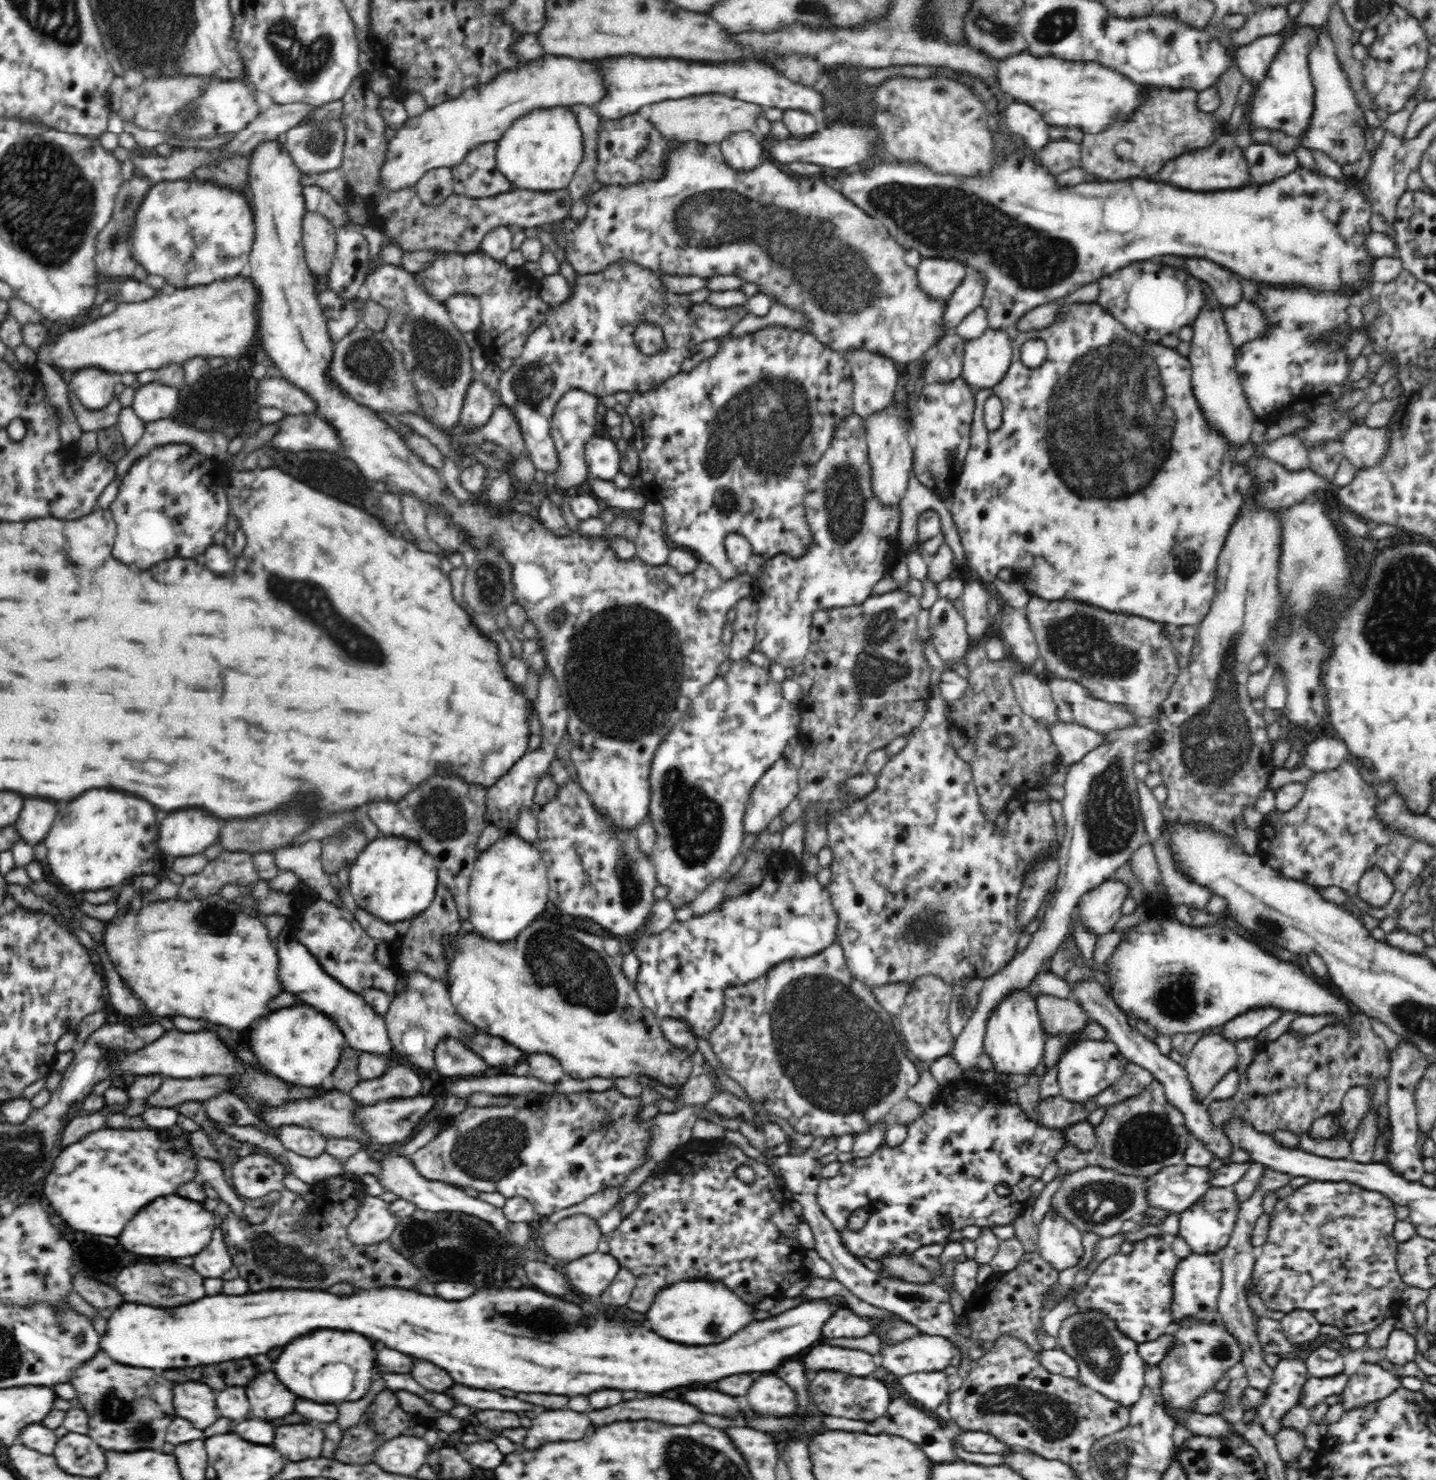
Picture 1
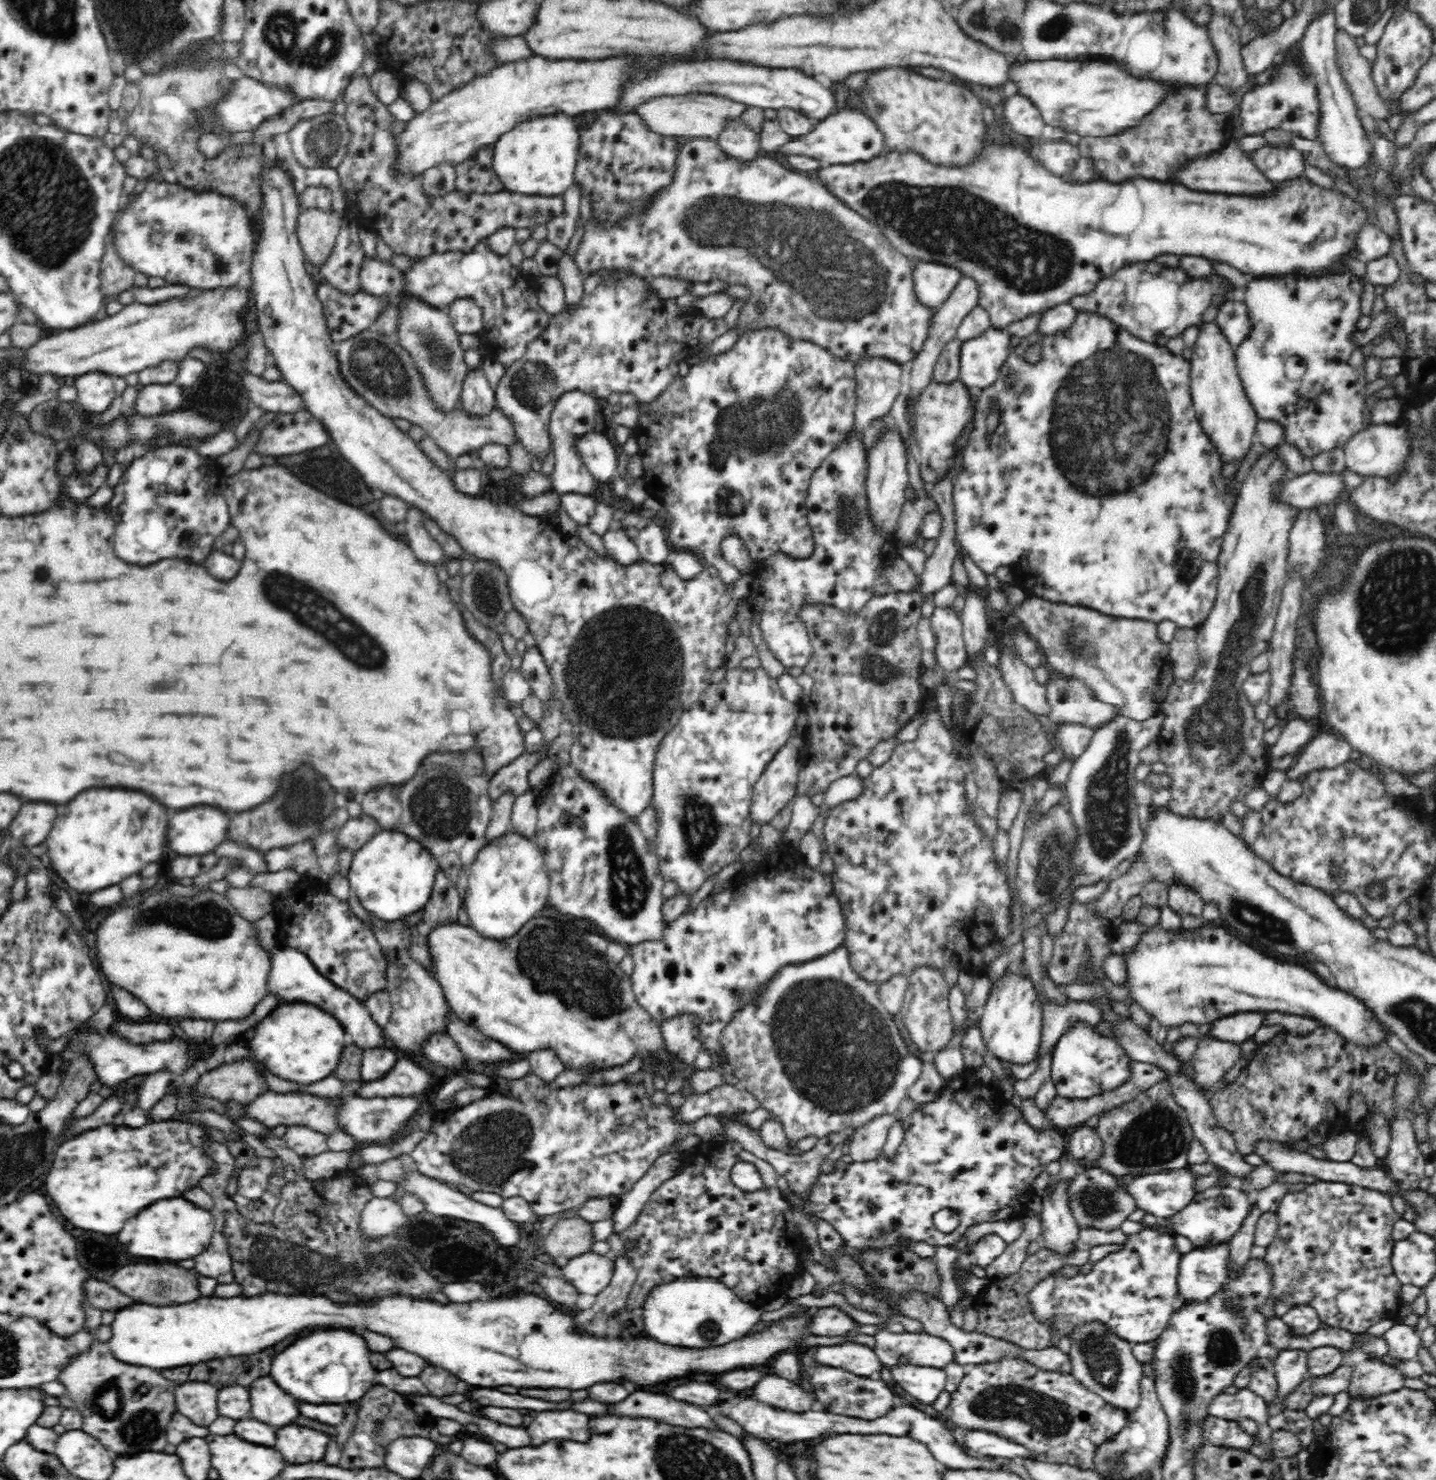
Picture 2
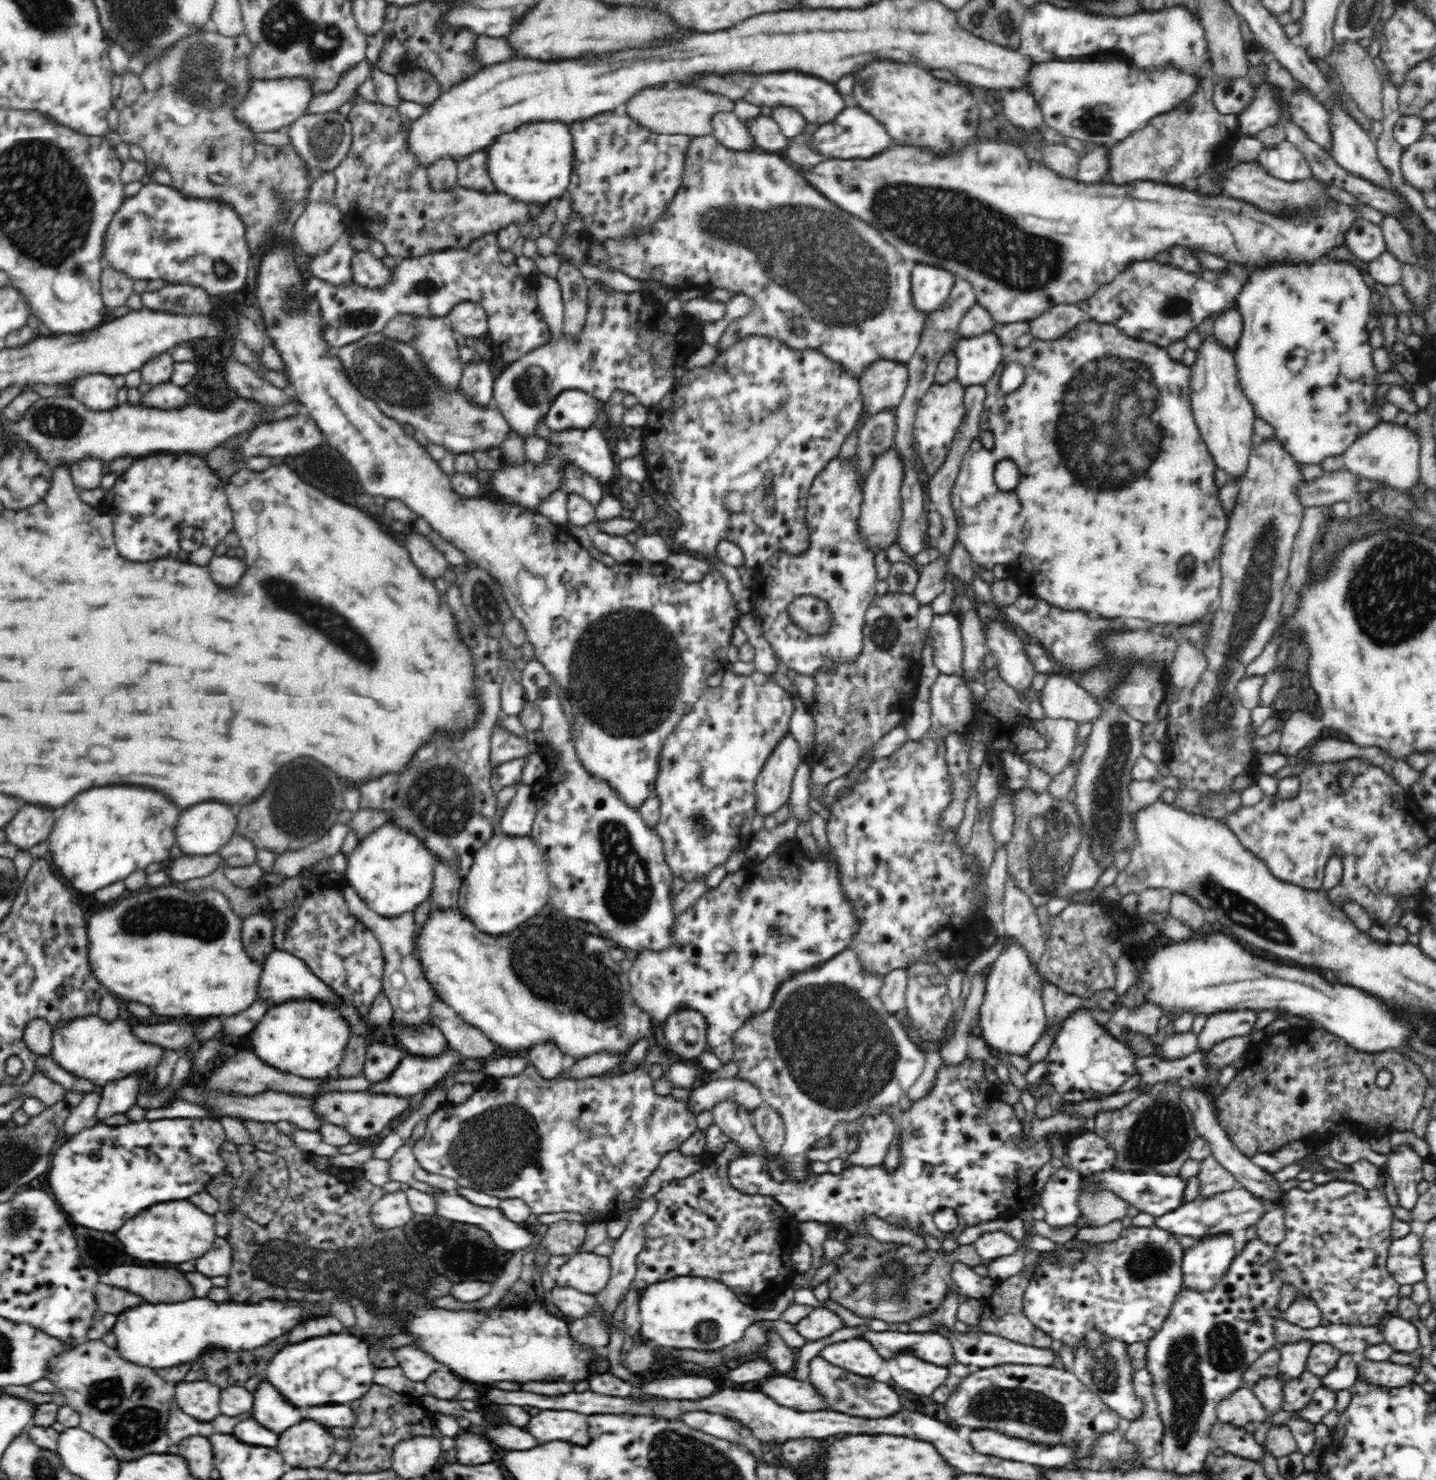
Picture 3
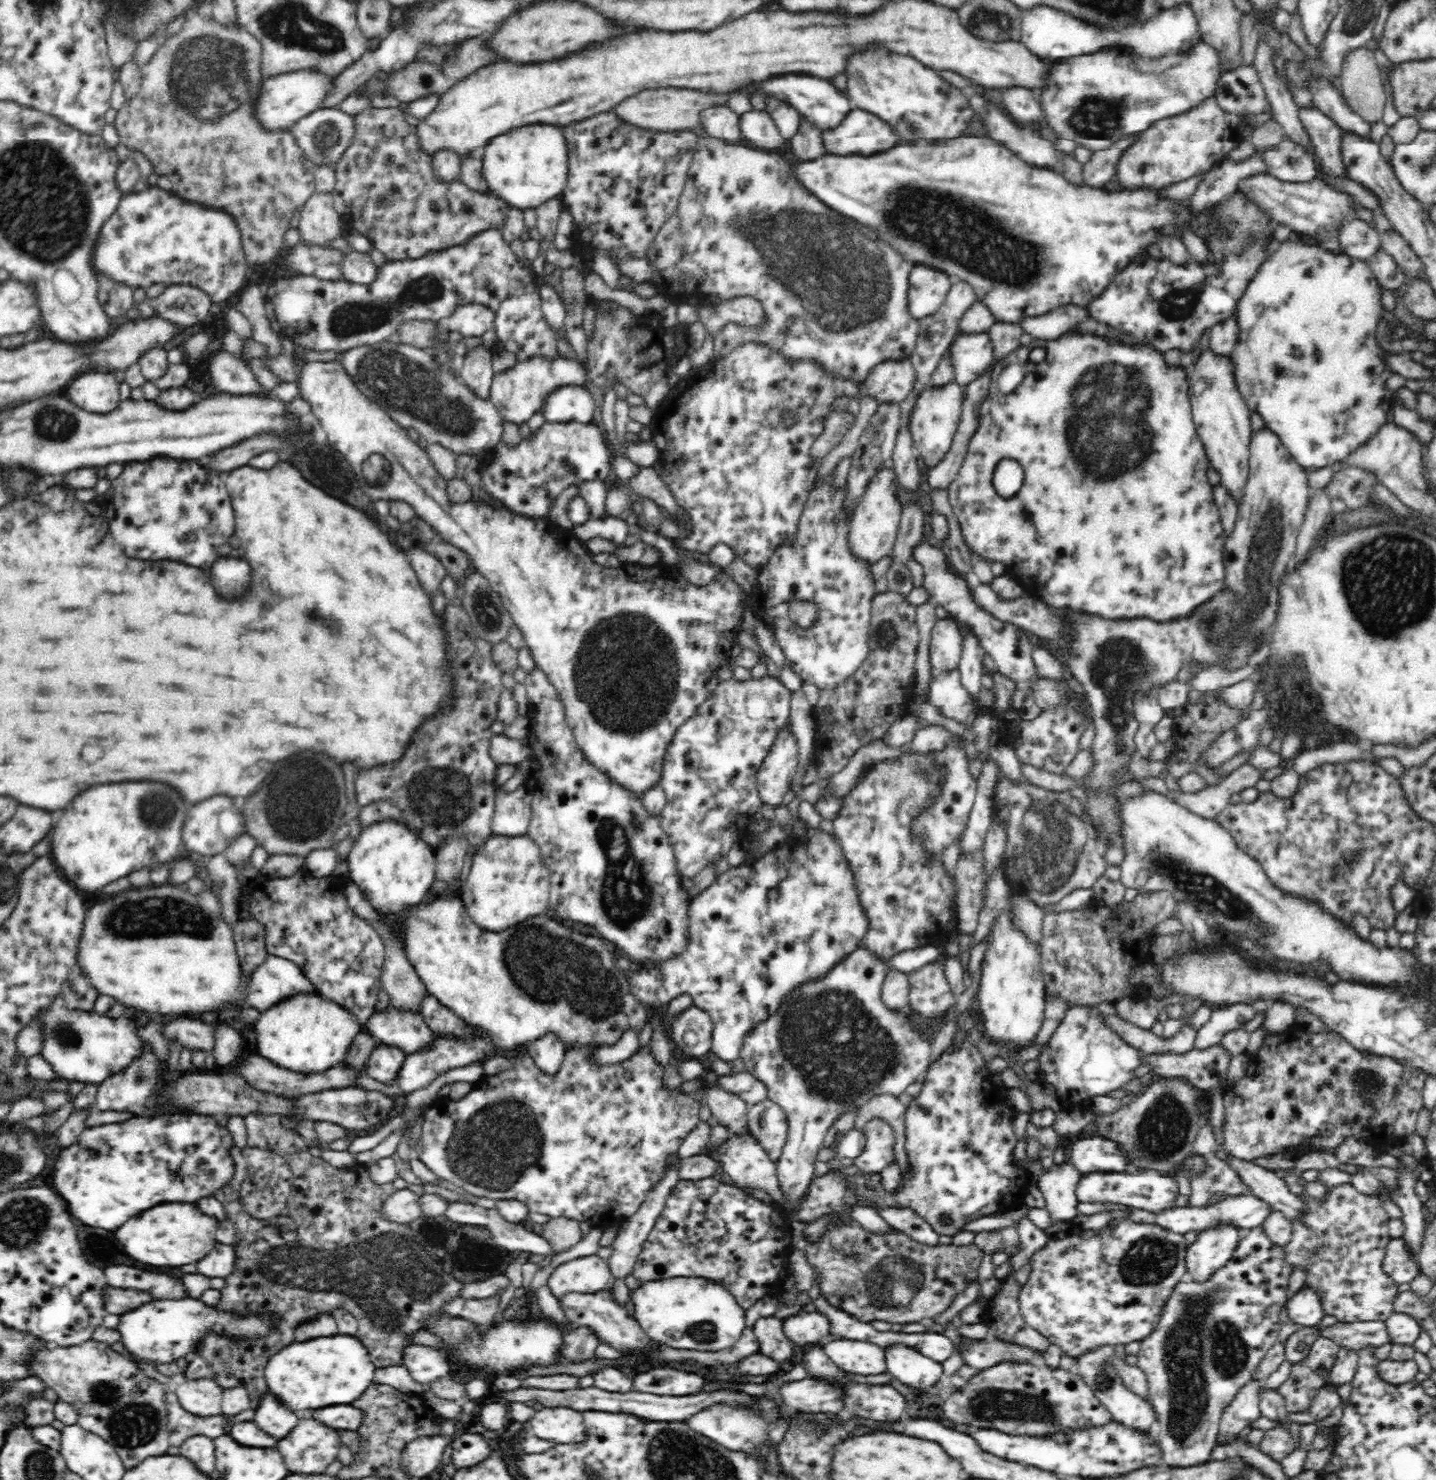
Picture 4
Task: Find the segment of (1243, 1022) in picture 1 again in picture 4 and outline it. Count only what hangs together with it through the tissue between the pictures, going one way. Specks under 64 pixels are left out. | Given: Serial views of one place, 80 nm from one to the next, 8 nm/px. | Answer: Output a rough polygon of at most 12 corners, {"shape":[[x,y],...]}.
{"shape":[[1250,1003],[1212,1008],[1196,1033],[1193,1049],[1221,1043],[1257,1010]]}

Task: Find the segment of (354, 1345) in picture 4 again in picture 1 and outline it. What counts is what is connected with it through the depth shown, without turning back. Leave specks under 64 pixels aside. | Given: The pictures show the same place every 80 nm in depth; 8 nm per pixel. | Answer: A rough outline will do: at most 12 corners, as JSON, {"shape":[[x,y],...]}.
{"shape":[[316,1330],[286,1345],[276,1378],[296,1396],[368,1394],[374,1350],[362,1334]]}

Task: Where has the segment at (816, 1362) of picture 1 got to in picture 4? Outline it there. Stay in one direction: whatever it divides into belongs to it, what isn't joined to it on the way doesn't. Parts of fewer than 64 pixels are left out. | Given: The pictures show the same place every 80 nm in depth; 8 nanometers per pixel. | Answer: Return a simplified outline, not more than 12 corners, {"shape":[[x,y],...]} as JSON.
{"shape":[[834,1340],[824,1349],[844,1372],[887,1370],[884,1350],[860,1340]]}

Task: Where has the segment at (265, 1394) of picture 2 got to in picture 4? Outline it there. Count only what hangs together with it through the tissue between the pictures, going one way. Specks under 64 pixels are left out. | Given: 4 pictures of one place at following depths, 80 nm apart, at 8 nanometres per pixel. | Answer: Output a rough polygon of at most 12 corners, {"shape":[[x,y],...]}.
{"shape":[[268,1394],[254,1422],[278,1442],[292,1432],[298,1418]]}

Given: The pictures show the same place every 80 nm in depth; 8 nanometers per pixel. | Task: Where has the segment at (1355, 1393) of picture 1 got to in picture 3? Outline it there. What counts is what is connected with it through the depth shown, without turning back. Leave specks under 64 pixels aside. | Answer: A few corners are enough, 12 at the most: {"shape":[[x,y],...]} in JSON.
{"shape":[[1359,1364],[1359,1376],[1398,1388],[1413,1383],[1415,1364]]}

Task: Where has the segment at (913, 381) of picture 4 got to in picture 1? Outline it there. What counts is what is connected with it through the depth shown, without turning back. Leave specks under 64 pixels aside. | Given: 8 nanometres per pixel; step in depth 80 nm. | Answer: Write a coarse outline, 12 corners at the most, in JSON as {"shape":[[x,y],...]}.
{"shape":[[865,350],[843,354],[862,422],[889,410],[898,370]]}

